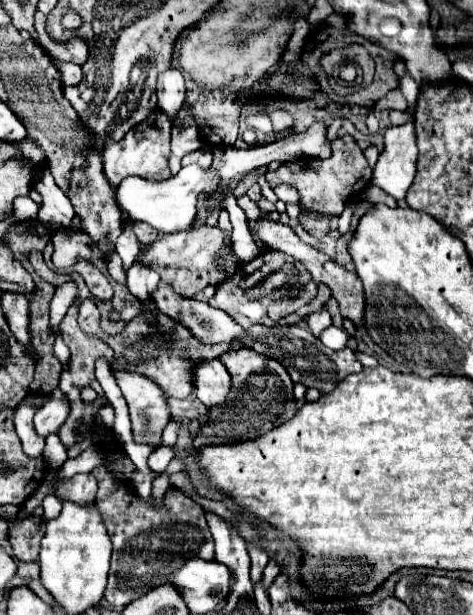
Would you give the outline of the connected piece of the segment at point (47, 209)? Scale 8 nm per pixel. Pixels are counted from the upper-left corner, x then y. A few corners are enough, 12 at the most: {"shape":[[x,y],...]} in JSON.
{"shape":[[43,165],[39,221],[71,229],[75,209]]}

